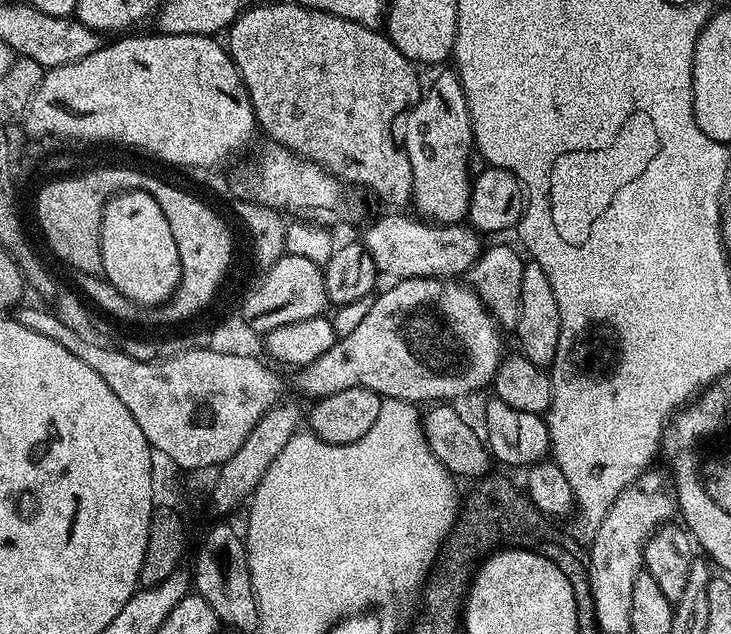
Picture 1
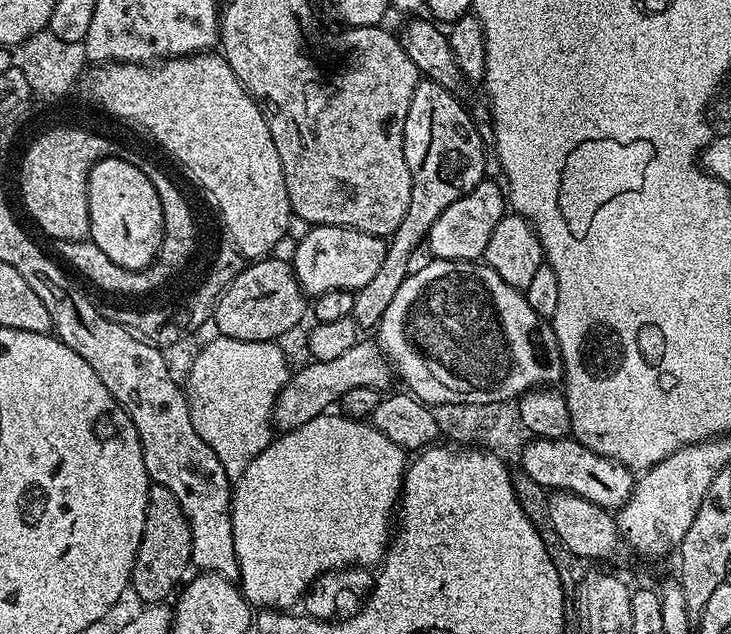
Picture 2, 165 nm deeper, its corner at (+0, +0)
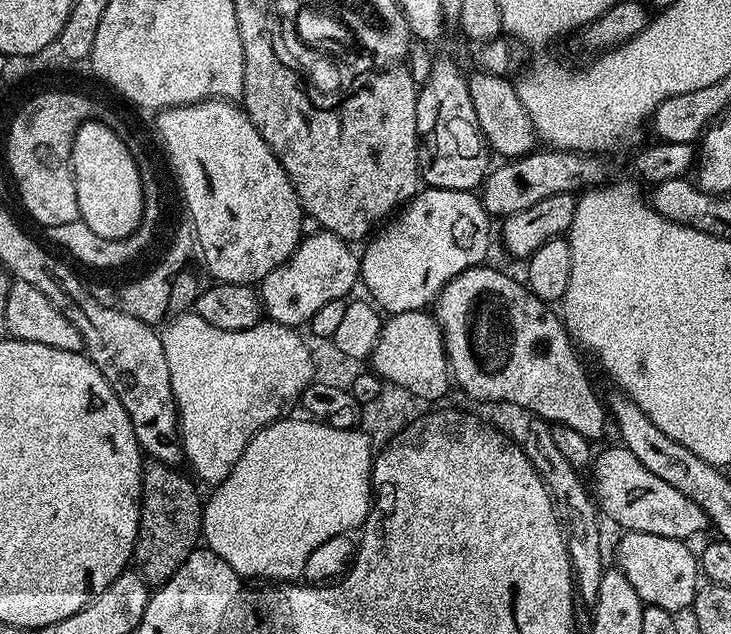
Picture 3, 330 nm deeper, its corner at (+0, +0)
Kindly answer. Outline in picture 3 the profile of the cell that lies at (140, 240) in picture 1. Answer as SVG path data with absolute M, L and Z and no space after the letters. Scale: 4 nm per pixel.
M88 120L76 132L72 148L72 177L78 194L78 210L80 219L98 238L107 240L125 240L140 229L140 220L143 218L144 198L143 186L139 180L139 168L131 157L126 143L108 126L99 120Z

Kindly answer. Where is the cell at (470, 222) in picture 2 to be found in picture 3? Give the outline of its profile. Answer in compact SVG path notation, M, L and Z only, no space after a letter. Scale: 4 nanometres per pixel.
M425 187L375 233L376 240L367 241L368 249L360 256L360 280L368 287L367 295L388 314L427 309L455 276L468 268L485 263L484 255L488 252L488 222L490 215L475 191L459 192Z

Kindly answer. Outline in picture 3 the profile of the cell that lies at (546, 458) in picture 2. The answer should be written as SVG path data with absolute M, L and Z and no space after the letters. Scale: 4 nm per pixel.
M615 446L616 448L608 448L604 453L597 455L594 460L594 467L591 469L592 482L590 480L590 491L598 505L599 511L609 516L616 524L621 524L621 529L630 532L641 532L642 534L662 534L662 538L674 538L675 540L691 541L691 536L696 536L705 527L709 527L710 521L708 515L702 510L702 506L698 506L695 502L690 502L690 498L686 498L686 494L682 494L679 490L674 490L674 486L662 482L662 478L650 474L650 470L646 470L646 466L642 466L642 462L638 462L638 458L634 458L634 454L630 454L630 450L626 450L623 446Z

